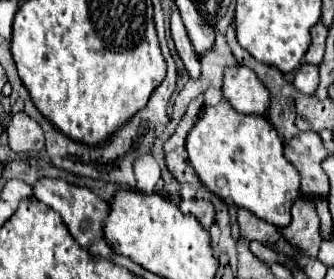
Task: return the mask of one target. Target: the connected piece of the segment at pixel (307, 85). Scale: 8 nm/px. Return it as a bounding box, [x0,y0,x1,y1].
[294,63,318,95]

